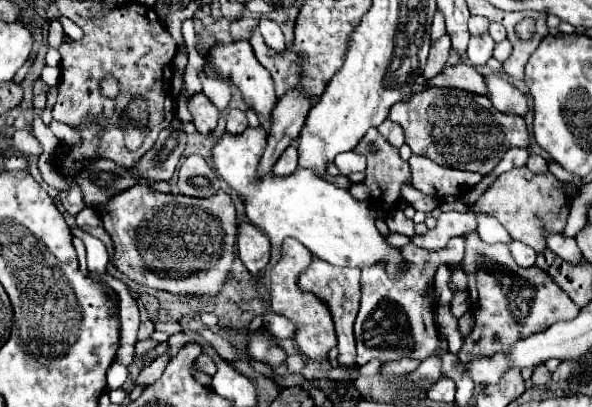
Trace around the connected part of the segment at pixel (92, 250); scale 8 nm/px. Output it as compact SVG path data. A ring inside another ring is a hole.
M73 229L71 231L75 237L79 237L85 247L87 247L87 267L89 267L89 273L91 275L107 275L107 263L109 263L109 255L107 255L107 249L105 245L93 237L93 235L87 235L85 231L81 229Z

